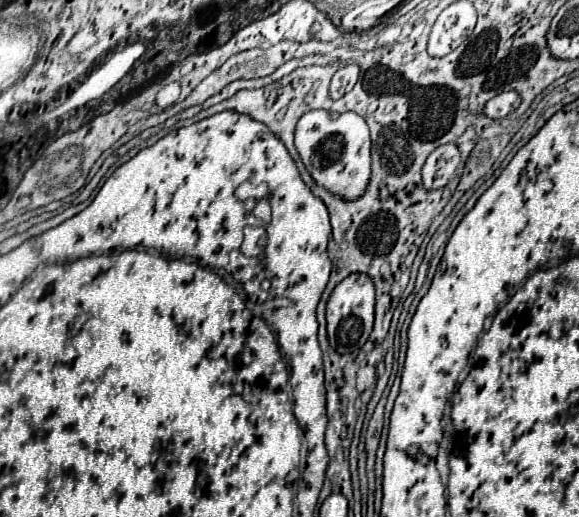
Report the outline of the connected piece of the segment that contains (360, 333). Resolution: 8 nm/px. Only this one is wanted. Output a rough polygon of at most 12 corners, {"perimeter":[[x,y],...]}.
{"perimeter":[[349,274],[327,300],[327,336],[357,352],[373,328],[375,288]]}

